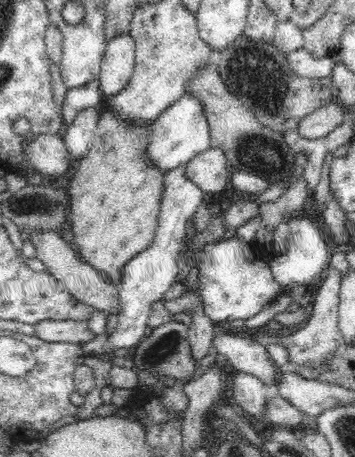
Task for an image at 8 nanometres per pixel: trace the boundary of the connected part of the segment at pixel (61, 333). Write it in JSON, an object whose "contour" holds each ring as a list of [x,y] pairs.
{"contour":[[[40,320],[34,324],[35,336],[48,343],[82,344],[96,335],[88,329],[87,320]]]}

